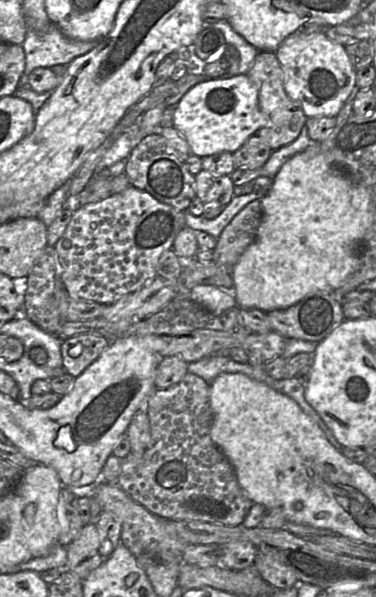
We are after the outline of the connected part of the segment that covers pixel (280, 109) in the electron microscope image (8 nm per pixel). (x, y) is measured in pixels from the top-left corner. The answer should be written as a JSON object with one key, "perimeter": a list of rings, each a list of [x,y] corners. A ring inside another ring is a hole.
{"perimeter":[[[258,52],[247,75],[258,89],[259,108],[265,117],[265,126],[256,134],[272,151],[290,144],[299,136],[307,117],[300,105],[291,100],[284,90],[283,70],[275,52]]]}

